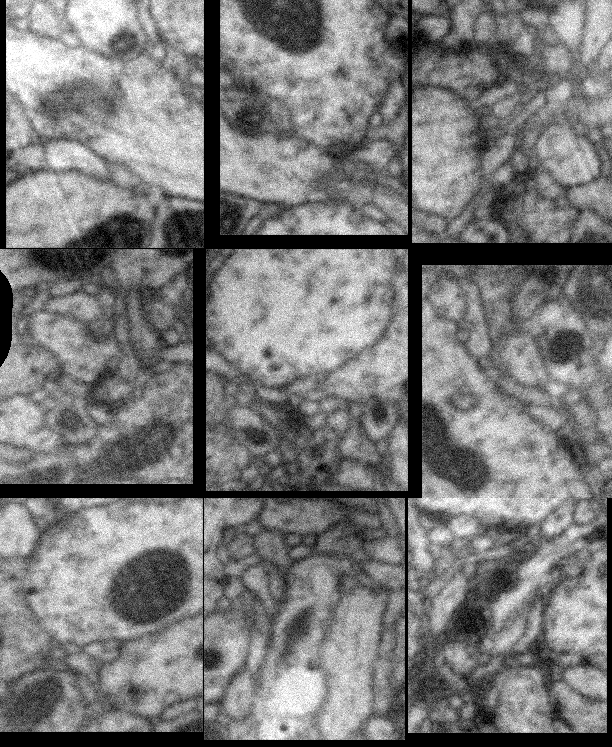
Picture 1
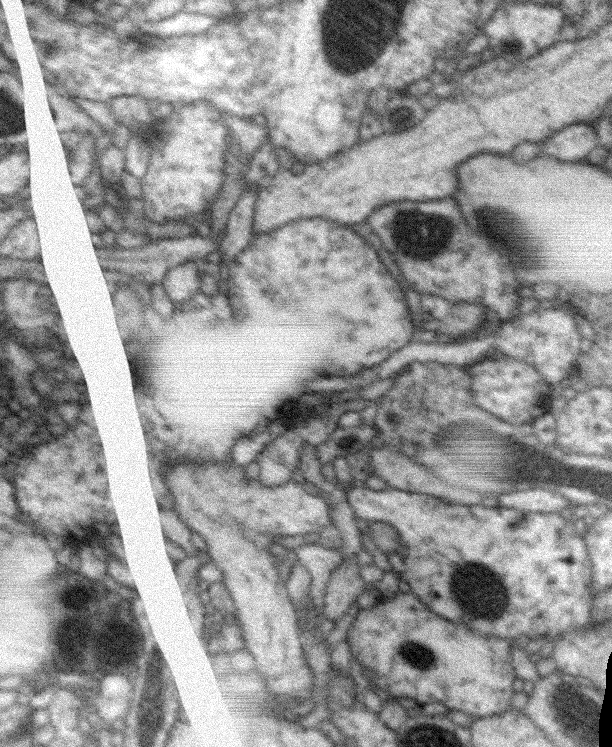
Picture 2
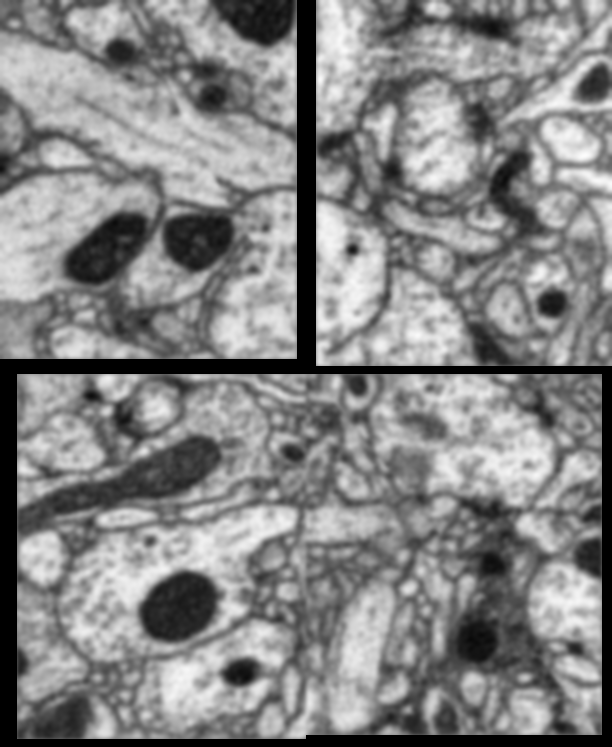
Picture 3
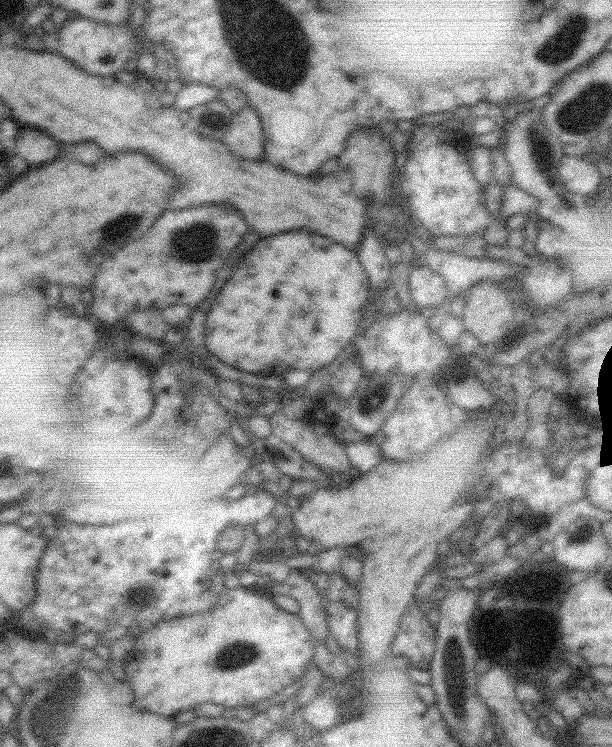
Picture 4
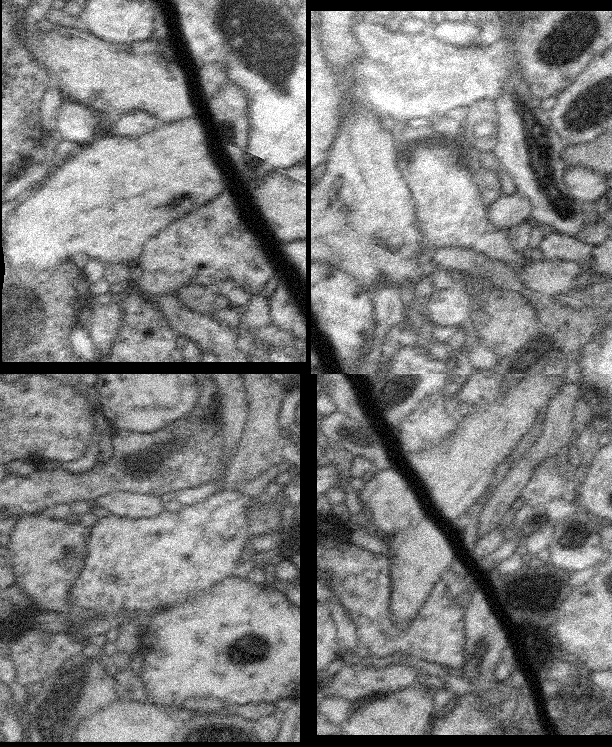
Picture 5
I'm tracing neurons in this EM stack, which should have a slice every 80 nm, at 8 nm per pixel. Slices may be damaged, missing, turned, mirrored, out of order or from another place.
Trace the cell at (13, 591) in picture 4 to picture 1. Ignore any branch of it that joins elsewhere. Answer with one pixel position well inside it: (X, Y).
(12, 533)

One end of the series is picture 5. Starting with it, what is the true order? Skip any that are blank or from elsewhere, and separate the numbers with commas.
5, 4, 2, 3, 1

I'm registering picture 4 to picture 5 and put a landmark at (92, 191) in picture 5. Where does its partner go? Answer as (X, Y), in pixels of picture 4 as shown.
(49, 208)

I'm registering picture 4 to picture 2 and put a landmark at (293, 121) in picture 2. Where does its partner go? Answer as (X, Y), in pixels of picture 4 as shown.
(328, 133)

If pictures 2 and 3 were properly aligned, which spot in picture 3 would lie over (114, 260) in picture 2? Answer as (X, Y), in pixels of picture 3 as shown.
(515, 242)

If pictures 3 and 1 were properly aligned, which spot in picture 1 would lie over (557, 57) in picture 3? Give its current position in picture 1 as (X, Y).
(562, 75)

